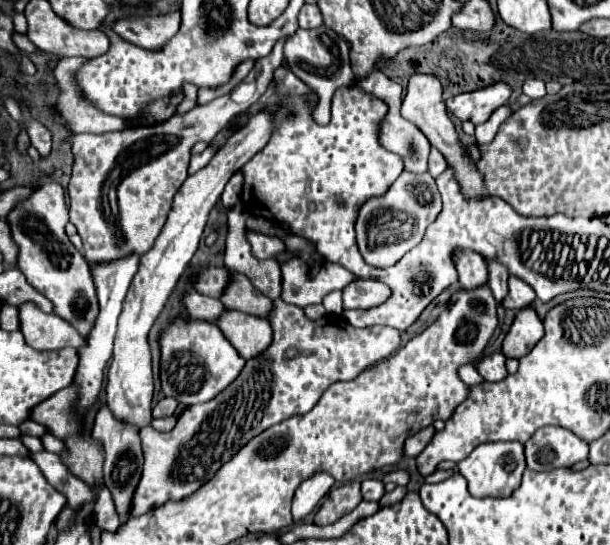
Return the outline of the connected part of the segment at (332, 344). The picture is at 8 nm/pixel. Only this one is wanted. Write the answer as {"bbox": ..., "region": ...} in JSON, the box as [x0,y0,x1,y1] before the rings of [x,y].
{"bbox":[132,205,400,517],"region":[[[242,205],[228,211],[224,263],[230,271],[244,273],[272,299],[272,309],[266,317],[274,331],[272,343],[258,357],[248,359],[236,381],[220,395],[206,403],[186,407],[172,431],[160,433],[152,427],[140,429],[146,461],[140,483],[132,495],[132,517],[140,517],[170,499],[178,501],[192,495],[250,439],[288,417],[308,413],[332,383],[354,379],[366,367],[388,359],[400,345],[400,331],[392,331],[392,327],[356,329],[338,315],[324,315],[318,321],[312,321],[304,315],[302,307],[284,303],[280,297],[280,265],[274,259],[256,259],[252,255],[244,221],[246,211]]]}

